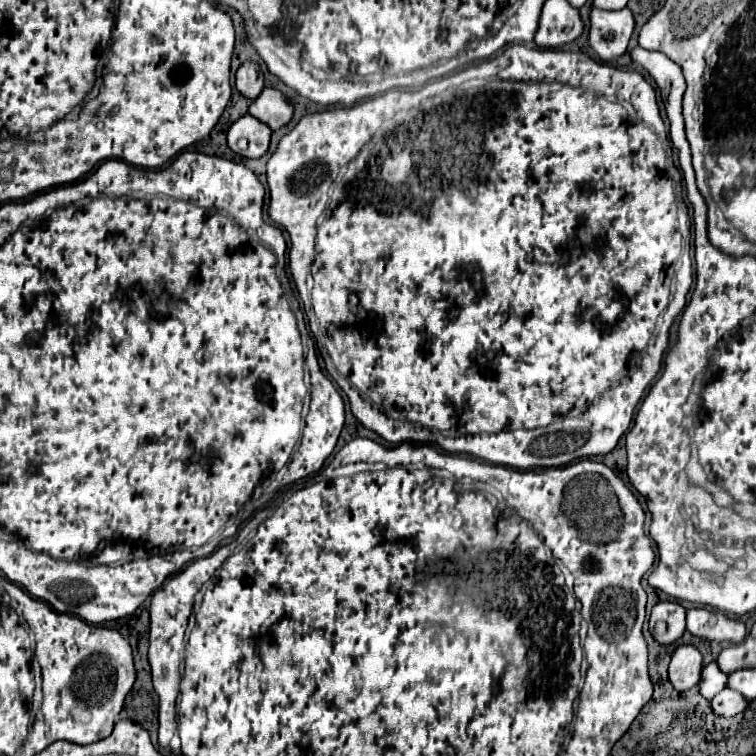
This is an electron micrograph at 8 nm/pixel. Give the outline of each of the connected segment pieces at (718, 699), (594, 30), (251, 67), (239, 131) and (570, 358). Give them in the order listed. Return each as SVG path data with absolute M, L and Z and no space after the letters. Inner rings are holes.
M723 689L719 695L711 699L711 705L713 705L713 711L721 717L735 717L737 713L747 709L749 701L733 689Z
M625 7L621 11L591 11L591 29L589 29L589 45L603 61L613 61L621 57L635 29L633 13Z
M245 61L239 69L237 69L237 77L235 77L235 85L237 91L247 97L247 99L257 99L259 93L263 91L263 75L259 71L259 65L255 61Z
M243 115L231 125L227 139L229 139L229 147L237 155L245 159L257 159L269 149L271 129L265 123L259 123L259 119L251 115Z
M515 44L515 45L511 45L511 47L509 47L509 49L505 49L505 51L503 51L503 55L499 55L499 57L497 57L497 59L493 59L493 61L489 61L489 63L485 63L485 65L483 65L483 69L481 69L481 65L479 65L479 67L474 67L474 64L471 64L471 65L469 65L469 66L467 66L467 67L465 67L465 68L464 68L464 69L461 69L461 70L454 70L454 71L453 71L453 72L451 72L451 73L447 73L447 75L446 75L446 76L444 76L444 77L442 77L442 78L439 78L439 79L433 79L433 80L429 80L429 81L428 81L428 82L427 82L427 83L425 83L425 84L424 84L424 85L423 85L423 86L420 86L420 87L419 87L419 88L416 88L416 89L413 89L413 87L411 87L411 86L410 86L410 87L409 87L409 88L407 88L407 87L405 87L405 86L403 86L403 87L397 87L397 88L394 88L394 89L391 89L391 90L388 90L388 91L386 91L386 92L385 92L385 93L381 93L381 94L379 94L379 95L376 95L376 96L374 96L374 97L370 97L370 98L365 98L365 99L363 99L363 100L361 100L361 101L359 101L359 103L355 103L355 107L346 107L346 106L343 106L343 105L339 105L339 104L338 104L338 105L333 105L333 106L336 106L336 107L335 107L335 108L336 108L336 109L329 109L329 111L321 111L321 113L313 113L313 115L305 115L305 117L303 117L303 119L301 119L301 121L299 121L299 123L297 123L297 125L295 125L295 129L293 129L293 131L291 131L291 133L287 133L287 135L285 135L285 137L283 137L283 139L281 139L281 141L279 141L279 147L277 147L277 151L275 151L275 153L273 153L273 155L271 155L271 159L269 159L269 163L267 163L267 181L269 181L269 191L271 191L271 201L269 201L269 211L267 211L267 213L269 213L269 217L271 217L271 221L273 221L273 223L275 223L275 225L279 225L279 227L283 227L283 229L285 229L285 231L287 231L287 233L289 233L289 237L291 237L291 249L289 249L289 267L291 267L291 273L293 273L293 279L295 279L295 285L296 285L296 289L297 289L297 292L298 292L298 294L299 294L299 297L300 297L300 300L301 300L301 302L302 302L302 304L303 304L303 308L304 308L304 312L305 312L305 314L306 314L306 316L307 316L307 319L308 319L308 325L309 325L309 328L310 328L310 330L311 330L311 332L312 332L312 334L313 334L313 336L314 336L314 338L315 338L315 340L316 340L316 347L317 347L317 350L318 350L318 353L319 353L319 354L320 354L320 356L321 356L321 357L322 357L322 358L323 358L323 361L324 361L324 363L325 363L325 368L326 368L326 370L327 370L327 372L328 372L328 373L329 373L329 374L330 374L330 376L331 376L331 377L333 377L333 380L334 380L334 382L335 382L335 383L336 383L336 385L337 385L337 386L339 386L339 387L340 387L340 388L341 388L341 390L342 390L342 392L343 392L343 393L347 393L347 397L349 397L349 405L351 405L351 413L353 413L353 415L355 415L355 417L357 417L357 419L359 419L359 421L361 421L361 423L363 423L363 427L367 427L367 429L371 429L371 431L375 431L375 433L377 433L377 435L379 435L379 437L381 437L381 439L385 439L385 441L387 441L387 443L391 443L391 445L401 445L401 443L419 443L419 445L427 445L427 443L431 443L431 441L433 441L433 439L435 439L435 441L433 441L433 443L439 443L439 445L441 445L441 447L443 447L443 449L445 449L445 451L447 451L447 453L465 453L465 454L466 454L466 455L469 455L469 456L471 456L471 457L474 457L474 458L477 458L477 459L481 459L481 460L482 460L482 461L485 461L485 462L487 462L487 463L495 463L495 465L509 465L509 467L513 467L513 468L516 468L516 469L519 469L519 470L529 470L529 469L532 469L532 468L534 468L534 467L535 467L535 468L536 468L536 467L563 467L563 465L567 465L567 463L571 463L571 461L575 461L575 459L581 459L581 457L595 457L595 455L605 455L605 453L609 453L609 451L613 451L613 449L615 449L615 445L617 445L617 443L619 443L619 439L621 439L621 435L623 435L623 433L625 433L625 431L627 431L627 429L629 429L629 425L631 425L631 421L633 421L633 413L635 413L635 407L637 407L637 403L639 403L639 401L641 401L641 397L643 397L643 395L645 395L645 391L647 391L647 387L649 387L649 385L651 385L651 381L653 381L653 379L655 379L655 375L657 375L657 373L659 373L659 370L660 370L660 369L661 369L661 366L662 366L662 361L663 361L663 357L664 357L664 355L665 355L665 351L667 351L667 349L668 349L668 346L669 346L669 327L671 327L671 323L673 323L673 319L675 319L675 317L677 317L677 315L679 315L679 313L681 313L681 309L683 309L683 307L685 307L685 305L686 305L686 299L687 299L687 295L688 295L688 293L689 293L689 290L690 290L690 288L691 288L691 285L692 285L692 282L693 282L693 275L692 275L692 265L691 265L691 257L690 257L690 253L689 253L689 251L690 251L690 244L689 244L689 243L690 243L690 237L686 237L686 236L690 236L690 235L691 235L691 231L690 231L690 229L688 229L688 228L691 228L691 220L689 220L689 219L691 219L691 218L690 218L690 216L689 216L689 215L688 215L688 214L689 214L689 212L687 212L687 211L688 211L688 210L689 210L689 209L688 209L688 205L687 205L687 203L686 203L686 202L685 202L685 200L684 200L684 197L683 197L683 196L681 196L681 195L680 195L680 194L679 194L679 193L678 193L678 192L679 192L679 191L678 191L678 190L679 190L679 188L680 188L680 186L681 186L681 184L680 184L680 181L679 181L679 179L675 179L675 181L673 181L673 179L671 179L671 167L669 167L669 165L673 165L673 167L675 167L675 166L674 166L674 163L673 163L673 160L672 160L672 148L671 148L671 161L669 161L669 153L667 153L667 149L665 149L665 143L669 143L669 147L670 147L670 146L671 146L671 142L670 142L670 140L669 140L669 139L668 139L668 133L667 133L667 130L666 130L666 127L665 127L665 123L663 123L663 119L662 119L662 118L661 118L661 113L659 113L659 105L657 105L657 93L655 93L655 89L653 89L653 87L651 87L651 83L649 83L649 81L647 81L647 79L645 79L645 77L643 77L643 75L641 75L641 73L637 73L637 71L623 71L623 69L617 69L617 67L615 67L615 66L611 66L611 65L610 65L610 66L609 66L609 64L607 64L607 63L604 63L604 62L599 62L599 61L595 61L595 59L593 59L593 58L591 58L591 57L589 57L589 55L585 55L585 53L569 53L569 51L553 51L553 49L542 49L542 48L539 48L539 49L537 49L537 48L533 48L533 49L529 49L529 47L525 47L525 45L522 45L522 44ZM489 75L499 75L499 77L503 77L503 81L499 81L499 80L500 80L500 79L499 79L499 78L498 78L498 77L493 77L493 78L492 78L492 79L491 79L491 81L495 81L495 83L491 83L491 85L485 85L485 87L483 87L483 89L481 89L481 91L480 91L480 90L478 90L478 89L479 89L479 88L476 88L476 87L475 87L475 86L471 86L471 81L475 81L475 79L487 79L487 77L489 77ZM349 117L351 117L351 143L353 143L353 147L345 147L345 139L347 139L347 143L349 143L349 133L345 133L345 125L343 125L343 133L335 133L335 137L337 137L337 135L339 135L339 143L341 143L341 149L337 149L337 151L331 151L331 145L327 145L327 143L329 143L329 141L327 141L327 139L331 139L331 137L333 137L333 133L327 133L327 127L325 127L325 133L323 133L323 131L321 131L321 133L319 133L319 125L315 125L315 127L313 127L313 121L343 121L343 123L345 123L345 121L347 121L347 119L349 119ZM635 359L639 359L639 365L637 365L637 367L633 367L633 369L631 369L631 363L635 363ZM345 381L347 381L347 383L349 383L349 387L347 387L347 389L345 389L345 387L341 387L341 383L345 383Z

